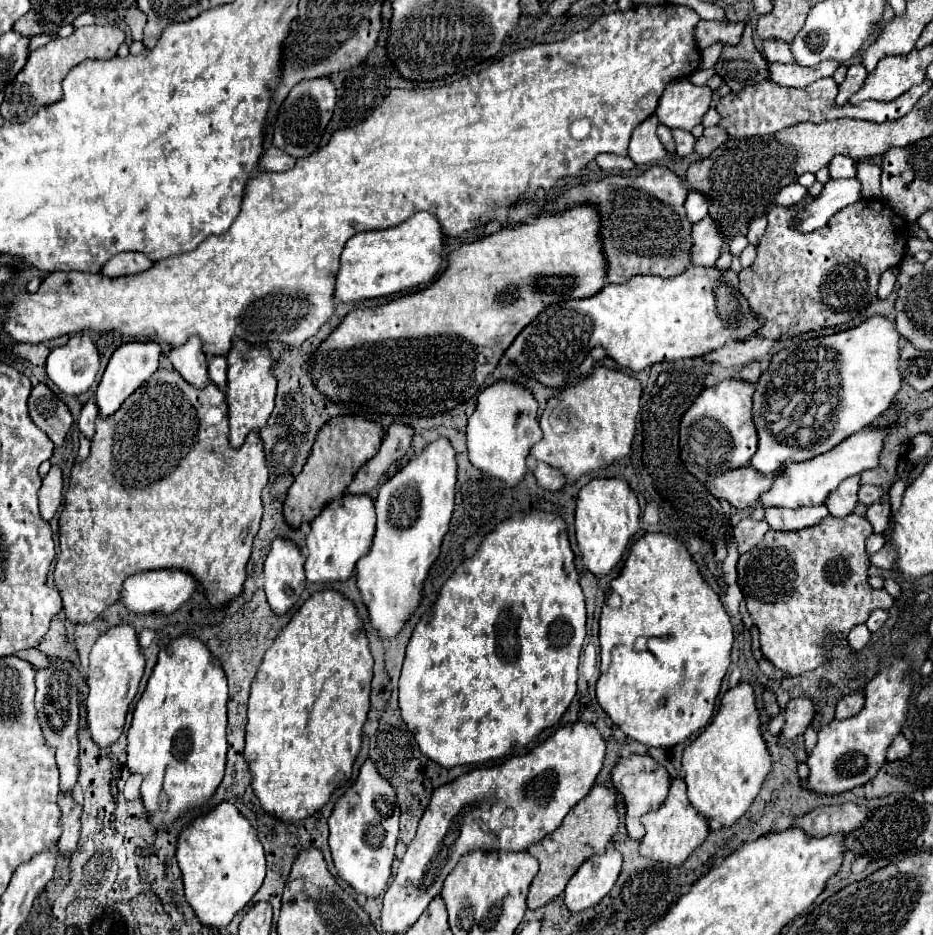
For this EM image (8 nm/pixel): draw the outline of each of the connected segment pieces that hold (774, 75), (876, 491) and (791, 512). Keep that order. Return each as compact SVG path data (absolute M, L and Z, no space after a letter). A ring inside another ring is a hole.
M821 61L819 65L813 65L813 67L801 67L797 63L791 63L791 65L771 63L769 73L771 73L771 79L779 85L807 87L815 79L831 77L839 67L841 67L841 63L837 63L837 61Z
M861 485L861 489L859 489L859 503L869 507L869 505L881 501L887 495L889 495L889 487L885 487L885 485L883 487L879 487L879 485Z
M811 505L811 507L797 507L797 509L787 509L787 507L767 507L765 509L765 521L769 523L771 529L777 531L795 531L795 529L805 529L829 515L825 505Z

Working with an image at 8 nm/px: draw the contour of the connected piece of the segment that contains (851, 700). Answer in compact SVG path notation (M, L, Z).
M863 693L843 695L835 705L835 719L847 719L849 715L857 715L863 707Z

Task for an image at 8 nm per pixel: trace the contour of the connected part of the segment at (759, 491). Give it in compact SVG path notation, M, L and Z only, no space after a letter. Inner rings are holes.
M747 465L743 469L711 477L705 487L717 499L725 499L737 509L749 509L759 501L763 493L771 489L771 485L773 485L773 475L763 475Z

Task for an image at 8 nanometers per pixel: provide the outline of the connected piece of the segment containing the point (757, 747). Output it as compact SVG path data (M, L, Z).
M739 683L723 695L713 723L685 747L683 779L687 783L687 797L707 819L715 819L721 825L733 825L757 797L771 771L771 755L759 727L761 713L757 709L755 691L751 683Z

